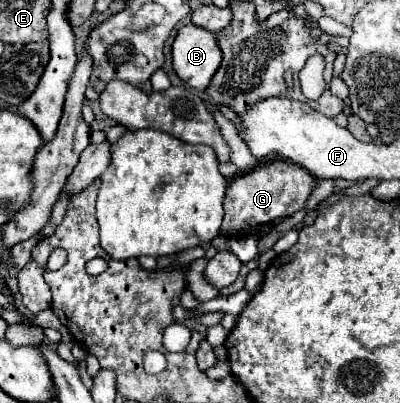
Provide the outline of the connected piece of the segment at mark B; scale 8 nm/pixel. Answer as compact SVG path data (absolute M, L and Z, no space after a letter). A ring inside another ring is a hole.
M192 23L184 25L174 39L172 61L174 71L182 81L194 89L204 91L222 61L216 35Z

